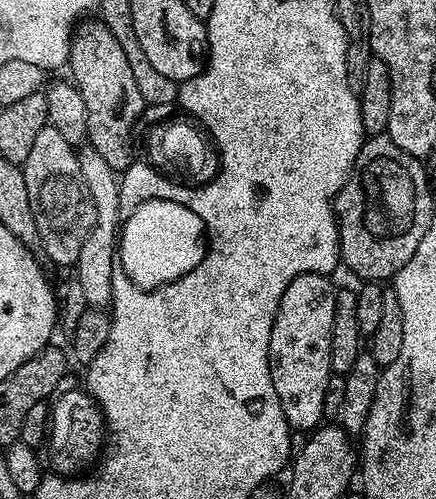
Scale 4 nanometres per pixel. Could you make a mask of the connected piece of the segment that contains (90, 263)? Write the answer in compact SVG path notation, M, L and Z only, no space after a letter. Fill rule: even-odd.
M84 144L79 147L78 157L80 159L80 167L82 168L82 180L86 180L86 188L88 189L88 201L90 203L91 213L94 215L94 225L88 229L86 240L82 240L82 252L78 252L78 260L74 267L76 278L80 281L80 294L85 298L87 305L92 308L104 308L112 301L112 292L114 289L114 252L118 241L118 231L122 226L120 216L120 178L117 171L110 168L110 164L106 164L106 160L102 160L102 156L98 156L98 152L90 144Z

